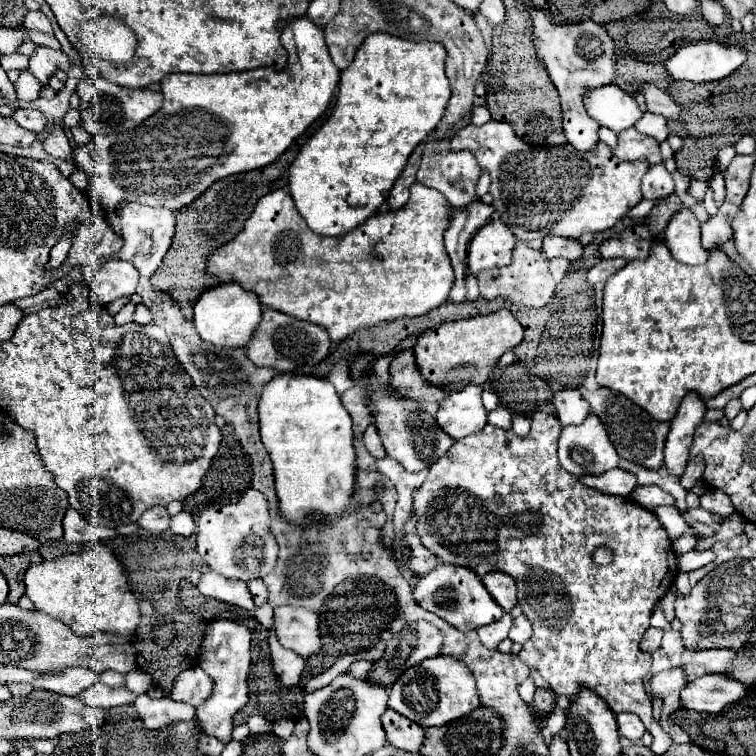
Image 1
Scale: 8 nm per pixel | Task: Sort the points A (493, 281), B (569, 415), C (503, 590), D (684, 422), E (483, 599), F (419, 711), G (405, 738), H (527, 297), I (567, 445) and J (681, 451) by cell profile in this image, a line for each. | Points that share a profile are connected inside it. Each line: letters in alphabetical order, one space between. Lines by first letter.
A H
B
C
D J
E
F
G
I

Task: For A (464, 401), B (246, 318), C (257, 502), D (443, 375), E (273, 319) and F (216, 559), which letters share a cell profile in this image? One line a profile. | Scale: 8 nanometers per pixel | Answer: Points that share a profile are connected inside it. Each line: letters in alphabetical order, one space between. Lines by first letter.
A
B
C F
D
E

